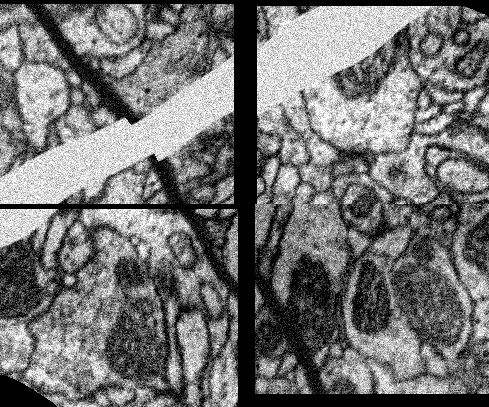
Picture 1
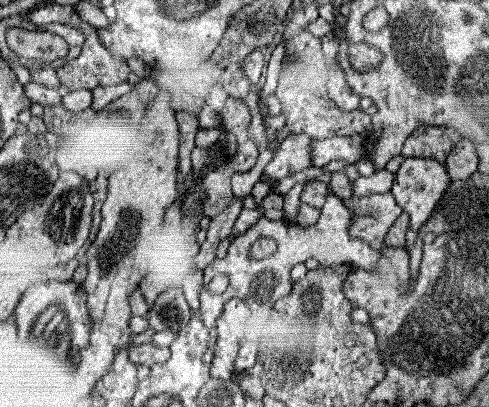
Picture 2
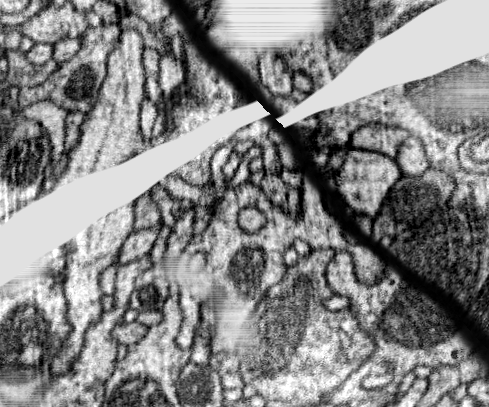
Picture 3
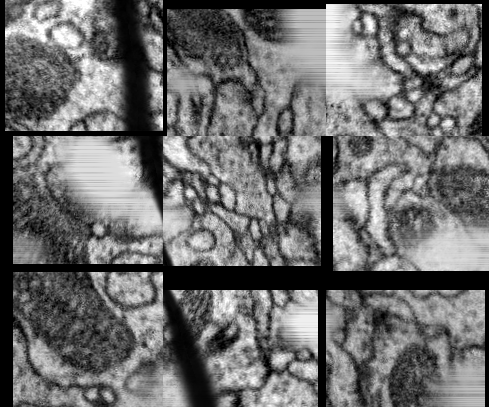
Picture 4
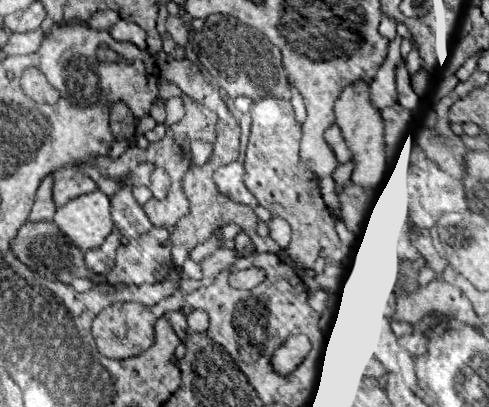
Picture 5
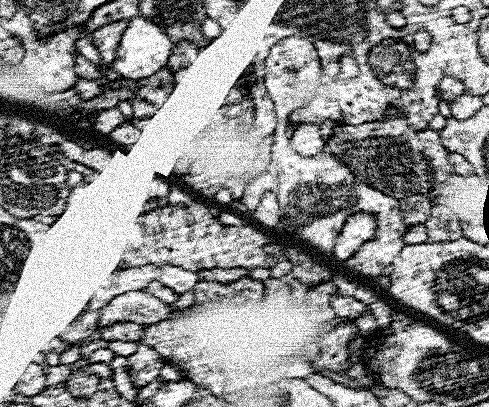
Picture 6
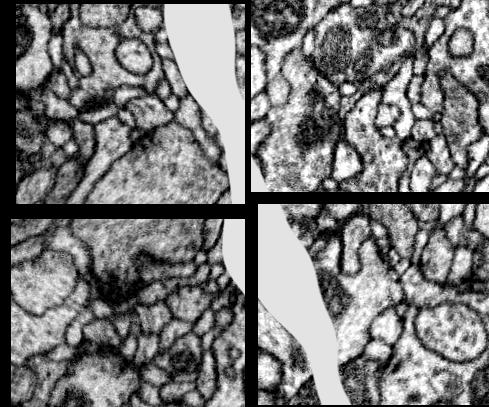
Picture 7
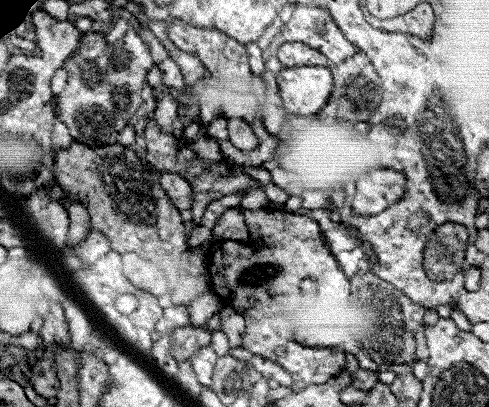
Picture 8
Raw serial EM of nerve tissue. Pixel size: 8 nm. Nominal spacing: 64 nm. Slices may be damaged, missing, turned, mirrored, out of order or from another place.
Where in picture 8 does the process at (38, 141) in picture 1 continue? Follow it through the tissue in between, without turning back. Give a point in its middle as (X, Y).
(304, 89)

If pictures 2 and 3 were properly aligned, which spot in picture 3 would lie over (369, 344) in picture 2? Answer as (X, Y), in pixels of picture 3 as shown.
(357, 323)

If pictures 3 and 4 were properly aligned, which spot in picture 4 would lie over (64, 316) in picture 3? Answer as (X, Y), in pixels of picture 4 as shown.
(377, 354)

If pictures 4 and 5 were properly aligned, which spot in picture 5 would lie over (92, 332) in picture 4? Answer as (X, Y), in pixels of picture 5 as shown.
(84, 383)

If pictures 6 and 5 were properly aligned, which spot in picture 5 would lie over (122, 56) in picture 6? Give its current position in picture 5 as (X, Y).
(90, 197)

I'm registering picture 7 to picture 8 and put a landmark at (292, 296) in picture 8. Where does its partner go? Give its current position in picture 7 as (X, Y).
(278, 337)

